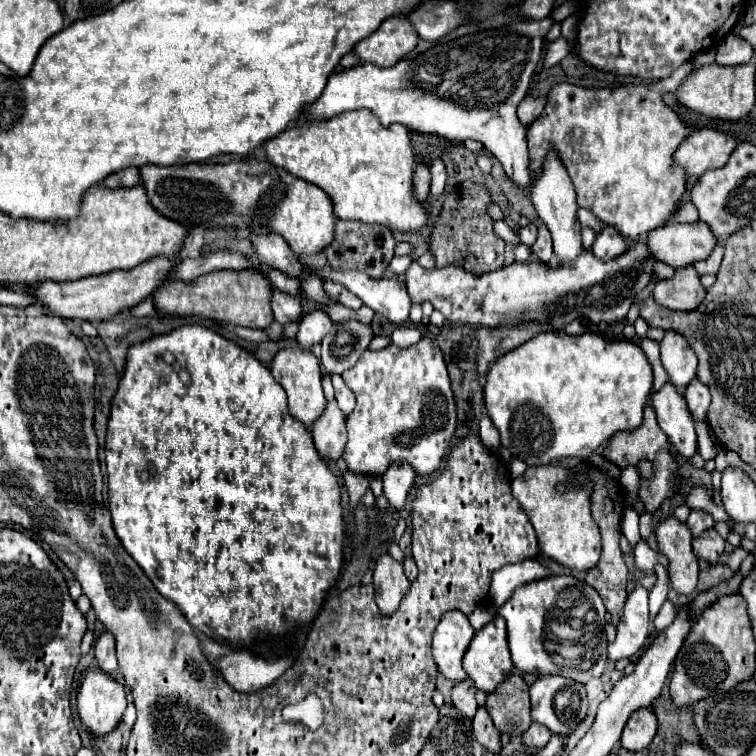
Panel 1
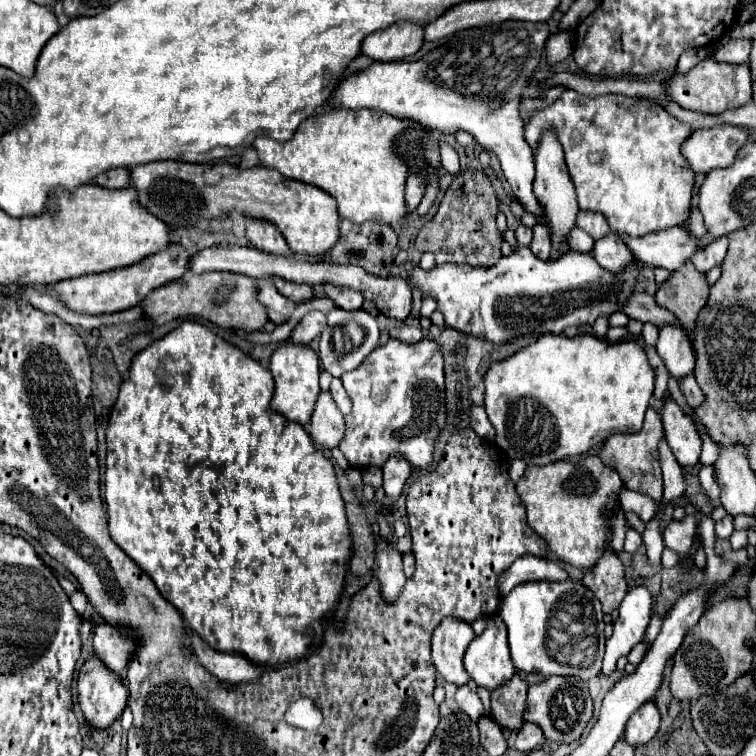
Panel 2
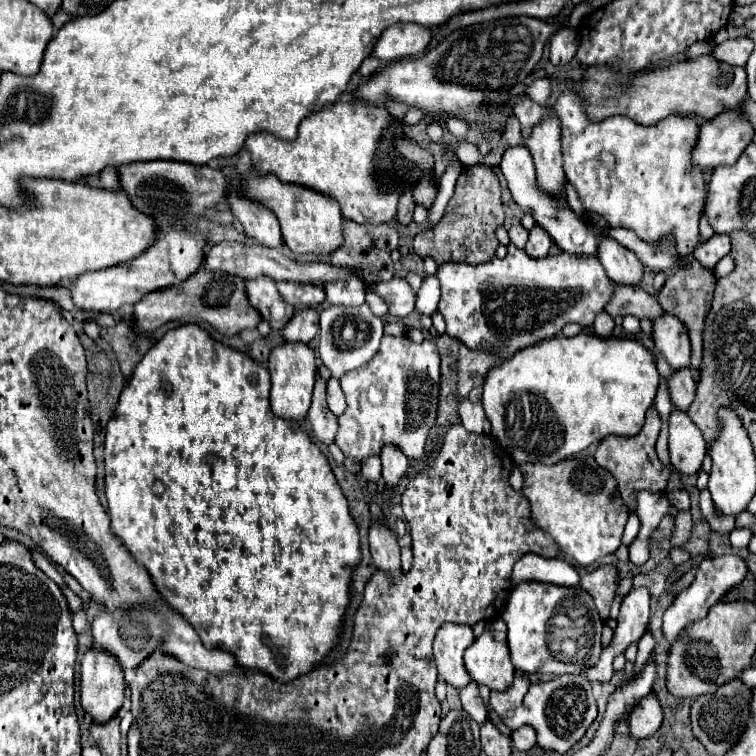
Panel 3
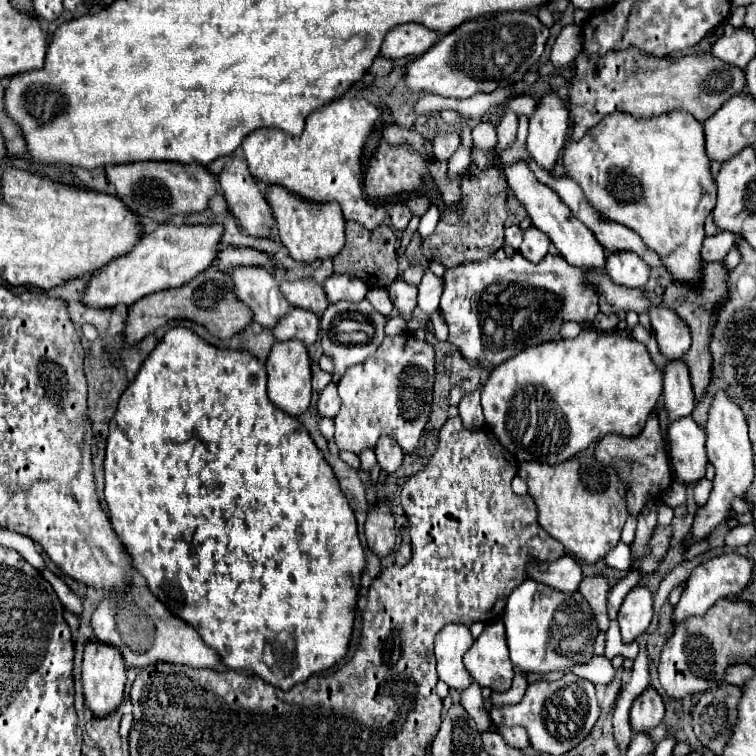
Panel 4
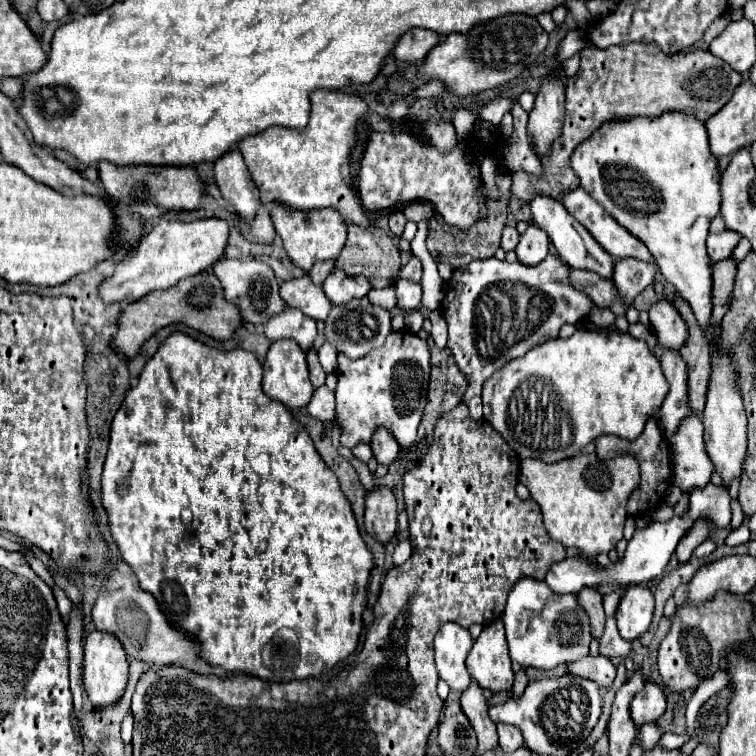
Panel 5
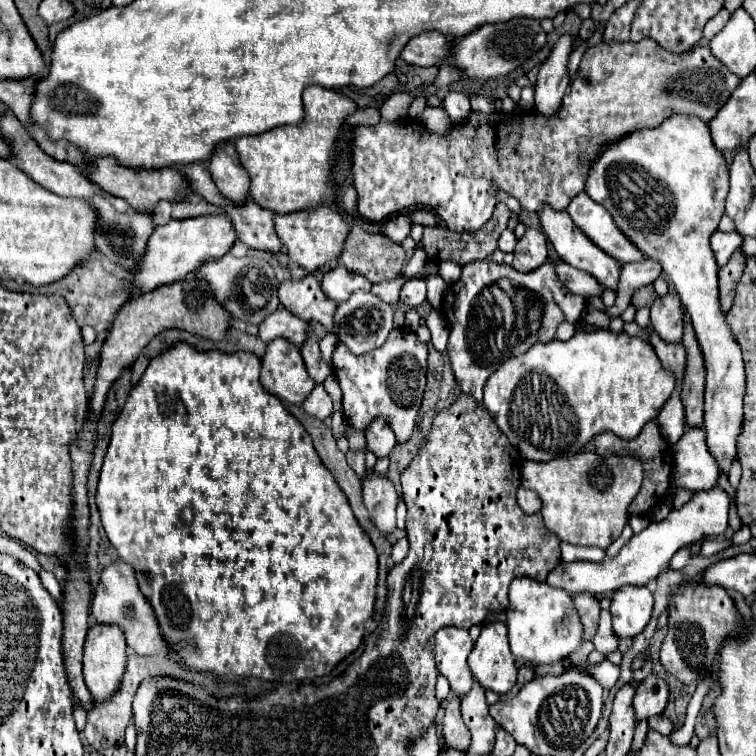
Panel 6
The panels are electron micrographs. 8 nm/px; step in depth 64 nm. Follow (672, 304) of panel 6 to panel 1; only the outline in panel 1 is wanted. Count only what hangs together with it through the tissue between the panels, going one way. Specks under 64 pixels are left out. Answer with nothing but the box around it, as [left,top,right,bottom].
[660,330,696,392]

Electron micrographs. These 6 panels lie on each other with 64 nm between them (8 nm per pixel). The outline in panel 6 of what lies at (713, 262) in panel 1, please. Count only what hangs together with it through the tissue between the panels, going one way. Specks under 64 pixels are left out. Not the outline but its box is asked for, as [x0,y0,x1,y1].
[712,232,744,266]

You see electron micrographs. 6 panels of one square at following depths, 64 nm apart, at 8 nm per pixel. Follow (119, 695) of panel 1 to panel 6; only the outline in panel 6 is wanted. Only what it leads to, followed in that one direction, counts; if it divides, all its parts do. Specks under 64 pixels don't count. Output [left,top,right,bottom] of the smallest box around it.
[82,622,126,702]

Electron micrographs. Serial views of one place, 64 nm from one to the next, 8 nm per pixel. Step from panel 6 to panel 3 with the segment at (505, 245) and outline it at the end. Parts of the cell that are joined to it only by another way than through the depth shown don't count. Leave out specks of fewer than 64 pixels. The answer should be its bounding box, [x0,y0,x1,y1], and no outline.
[508,224,528,248]

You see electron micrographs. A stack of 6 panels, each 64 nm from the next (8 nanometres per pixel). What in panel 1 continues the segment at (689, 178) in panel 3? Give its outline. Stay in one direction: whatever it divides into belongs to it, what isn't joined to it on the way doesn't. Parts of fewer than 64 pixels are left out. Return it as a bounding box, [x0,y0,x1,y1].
[528,59,693,238]

